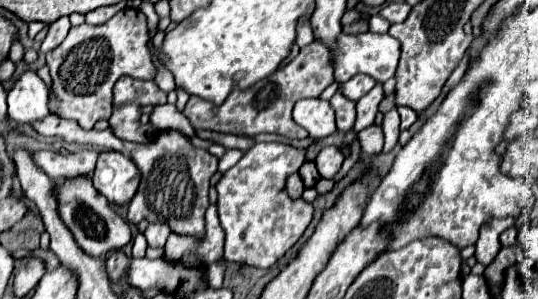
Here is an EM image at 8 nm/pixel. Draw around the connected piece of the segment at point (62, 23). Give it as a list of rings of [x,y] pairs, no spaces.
[[[60,17],[58,21],[50,23],[50,25],[48,25],[48,35],[46,35],[46,39],[42,41],[40,51],[42,51],[42,53],[48,53],[48,51],[52,51],[54,47],[58,47],[58,45],[66,39],[68,31],[70,31],[70,19],[68,19],[68,17]]]

